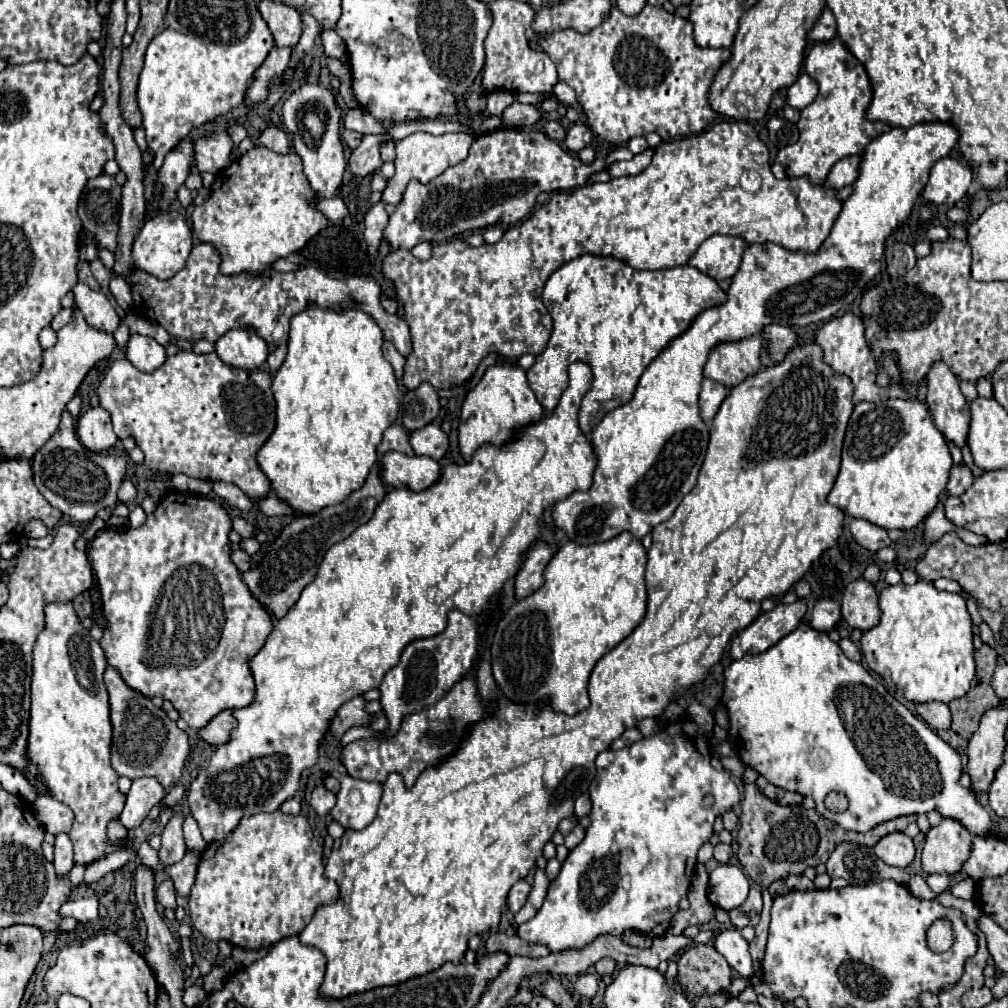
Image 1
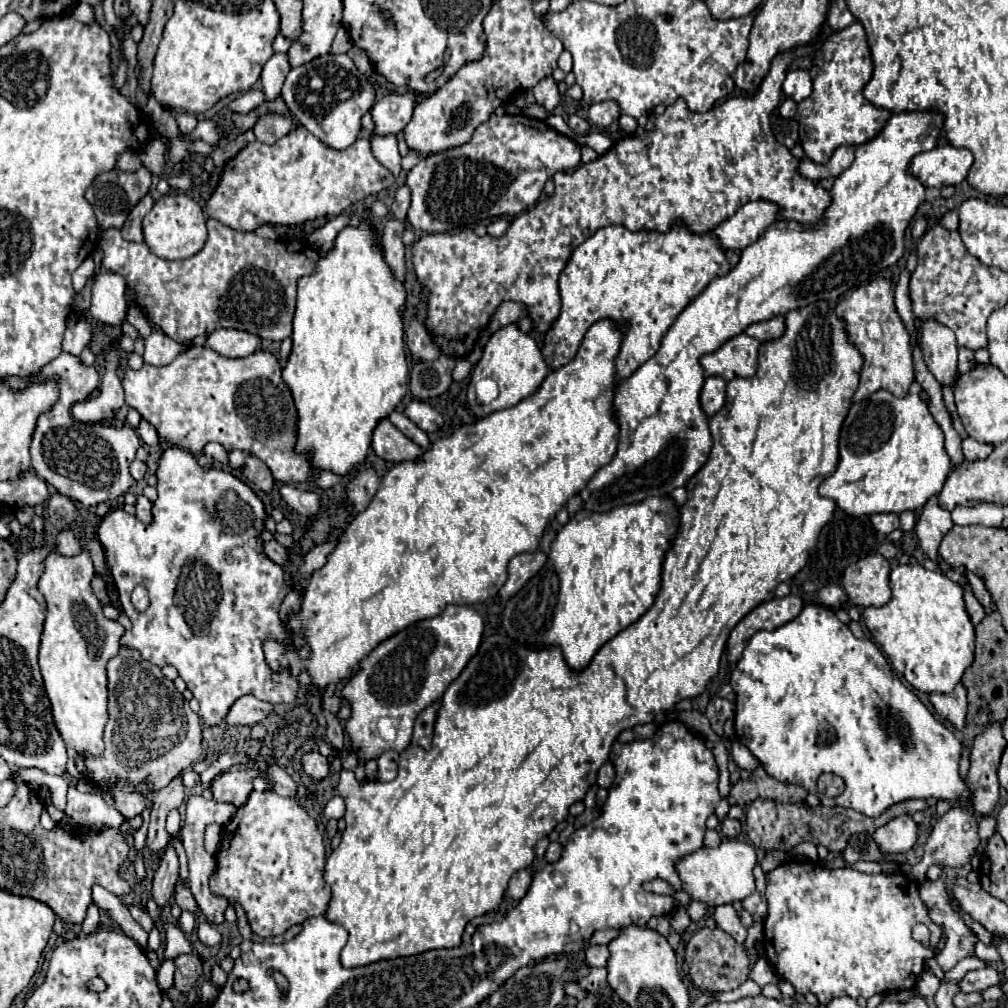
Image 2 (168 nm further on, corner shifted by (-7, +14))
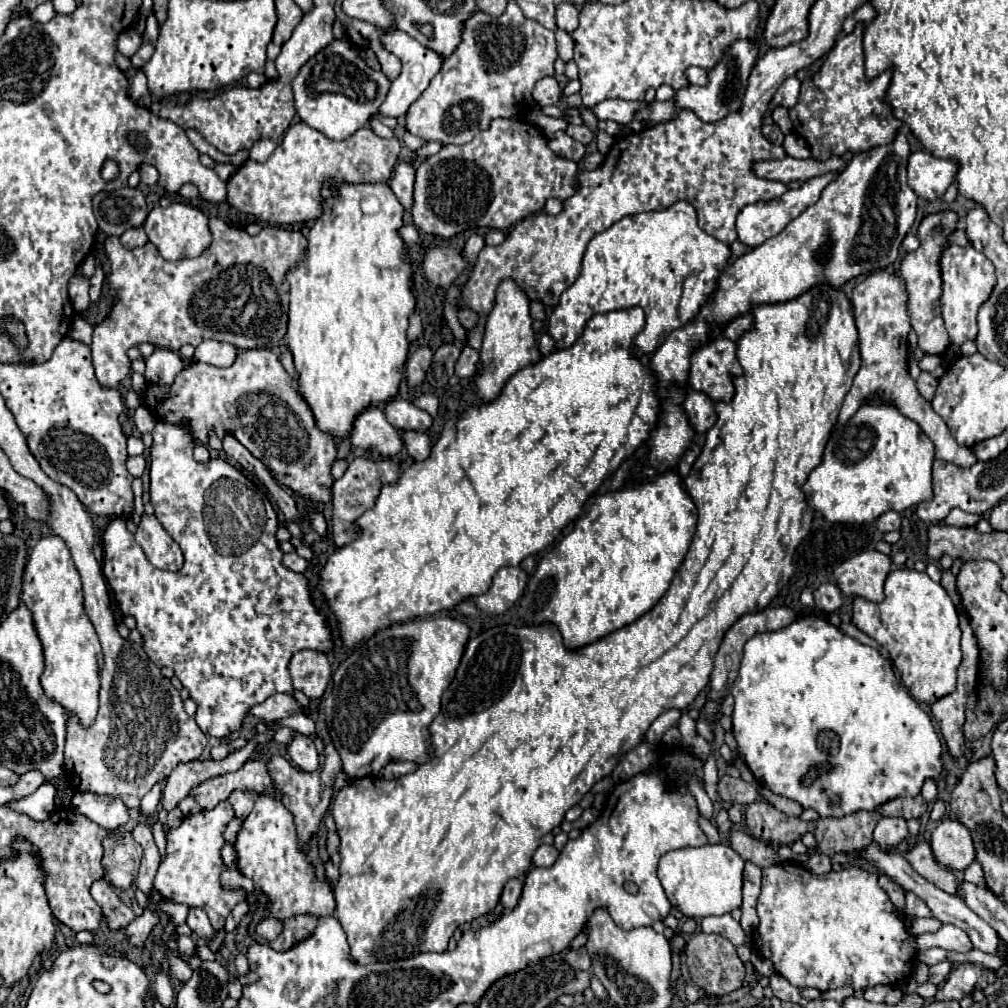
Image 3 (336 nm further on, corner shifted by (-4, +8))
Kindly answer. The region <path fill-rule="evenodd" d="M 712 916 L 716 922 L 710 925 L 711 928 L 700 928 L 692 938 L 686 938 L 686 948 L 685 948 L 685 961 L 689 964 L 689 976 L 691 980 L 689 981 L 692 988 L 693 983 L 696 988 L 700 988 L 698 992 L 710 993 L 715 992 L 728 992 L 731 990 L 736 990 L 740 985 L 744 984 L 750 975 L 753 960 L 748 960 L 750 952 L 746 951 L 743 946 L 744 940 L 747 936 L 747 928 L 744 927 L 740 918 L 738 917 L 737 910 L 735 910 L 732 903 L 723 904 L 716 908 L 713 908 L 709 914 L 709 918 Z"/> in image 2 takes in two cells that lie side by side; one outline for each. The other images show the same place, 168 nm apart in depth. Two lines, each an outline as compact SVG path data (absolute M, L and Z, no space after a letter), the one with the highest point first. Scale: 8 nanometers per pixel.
M732 903L713 908L709 914L709 918L711 916L716 920L716 922L713 922L715 927L730 934L738 944L744 944L747 936L747 928L740 921L737 910L732 906Z
M710 925L711 928L700 928L692 938L686 938L685 961L689 964L689 981L698 992L710 993L728 992L736 990L744 984L750 975L753 960L748 960L750 952L743 944L738 944L730 934L720 928Z

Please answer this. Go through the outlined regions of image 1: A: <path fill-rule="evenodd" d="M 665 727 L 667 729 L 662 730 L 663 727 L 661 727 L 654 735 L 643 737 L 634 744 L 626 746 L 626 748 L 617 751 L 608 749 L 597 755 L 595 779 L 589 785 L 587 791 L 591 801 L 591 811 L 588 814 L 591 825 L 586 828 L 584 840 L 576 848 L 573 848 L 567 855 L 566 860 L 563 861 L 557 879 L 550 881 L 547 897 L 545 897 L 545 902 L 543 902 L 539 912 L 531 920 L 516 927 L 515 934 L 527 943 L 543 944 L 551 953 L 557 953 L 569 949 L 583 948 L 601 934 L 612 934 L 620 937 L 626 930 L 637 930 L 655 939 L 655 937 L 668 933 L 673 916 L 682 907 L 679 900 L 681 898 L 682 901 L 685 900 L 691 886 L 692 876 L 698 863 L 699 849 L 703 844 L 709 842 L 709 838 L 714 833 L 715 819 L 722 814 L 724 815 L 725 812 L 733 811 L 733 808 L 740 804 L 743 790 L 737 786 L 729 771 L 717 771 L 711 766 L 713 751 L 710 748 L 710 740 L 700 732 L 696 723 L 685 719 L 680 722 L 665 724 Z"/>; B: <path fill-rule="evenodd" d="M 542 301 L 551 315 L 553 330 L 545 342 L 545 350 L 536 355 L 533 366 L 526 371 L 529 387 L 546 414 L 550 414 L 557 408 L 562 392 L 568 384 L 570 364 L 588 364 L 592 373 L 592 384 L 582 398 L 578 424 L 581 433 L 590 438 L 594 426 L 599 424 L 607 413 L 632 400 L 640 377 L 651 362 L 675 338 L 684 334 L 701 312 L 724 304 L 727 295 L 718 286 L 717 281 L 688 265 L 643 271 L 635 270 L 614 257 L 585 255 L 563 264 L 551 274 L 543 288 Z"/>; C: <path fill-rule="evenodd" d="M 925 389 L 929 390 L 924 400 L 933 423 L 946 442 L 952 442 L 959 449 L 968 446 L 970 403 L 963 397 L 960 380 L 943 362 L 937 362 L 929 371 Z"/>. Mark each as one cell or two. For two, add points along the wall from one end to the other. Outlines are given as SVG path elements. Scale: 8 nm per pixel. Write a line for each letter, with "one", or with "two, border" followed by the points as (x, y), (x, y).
A: one
B: one
C: one

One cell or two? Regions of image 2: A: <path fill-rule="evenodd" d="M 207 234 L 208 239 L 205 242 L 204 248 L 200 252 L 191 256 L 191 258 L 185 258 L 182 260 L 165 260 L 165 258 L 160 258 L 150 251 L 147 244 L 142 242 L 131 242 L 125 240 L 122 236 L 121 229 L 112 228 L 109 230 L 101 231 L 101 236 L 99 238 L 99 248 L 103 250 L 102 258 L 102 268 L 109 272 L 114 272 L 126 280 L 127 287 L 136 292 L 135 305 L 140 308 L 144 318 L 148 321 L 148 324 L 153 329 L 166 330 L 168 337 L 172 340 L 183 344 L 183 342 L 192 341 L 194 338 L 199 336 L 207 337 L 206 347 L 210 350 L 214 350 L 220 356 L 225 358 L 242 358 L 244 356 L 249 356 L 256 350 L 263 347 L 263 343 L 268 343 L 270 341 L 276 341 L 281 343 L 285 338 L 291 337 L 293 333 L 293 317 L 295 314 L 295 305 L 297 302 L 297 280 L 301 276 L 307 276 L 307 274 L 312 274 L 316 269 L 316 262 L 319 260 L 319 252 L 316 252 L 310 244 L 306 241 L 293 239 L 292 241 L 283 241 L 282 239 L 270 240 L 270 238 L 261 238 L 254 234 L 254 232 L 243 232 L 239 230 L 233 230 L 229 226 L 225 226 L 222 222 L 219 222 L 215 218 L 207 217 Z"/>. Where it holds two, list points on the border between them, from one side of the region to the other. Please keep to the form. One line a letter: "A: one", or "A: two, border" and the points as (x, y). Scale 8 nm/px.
A: two, border (206, 336), (214, 329), (220, 327), (243, 329), (255, 333), (262, 343)

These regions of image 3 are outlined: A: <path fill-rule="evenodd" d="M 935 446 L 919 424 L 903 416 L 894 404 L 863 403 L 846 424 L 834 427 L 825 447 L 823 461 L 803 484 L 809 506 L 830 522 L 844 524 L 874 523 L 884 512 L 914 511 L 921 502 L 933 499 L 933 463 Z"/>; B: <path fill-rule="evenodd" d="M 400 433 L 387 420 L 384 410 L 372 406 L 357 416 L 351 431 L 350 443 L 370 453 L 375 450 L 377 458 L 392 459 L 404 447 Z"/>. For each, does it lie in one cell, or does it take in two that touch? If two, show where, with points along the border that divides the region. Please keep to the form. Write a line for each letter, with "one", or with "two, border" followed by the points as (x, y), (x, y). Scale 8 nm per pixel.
A: one
B: one

